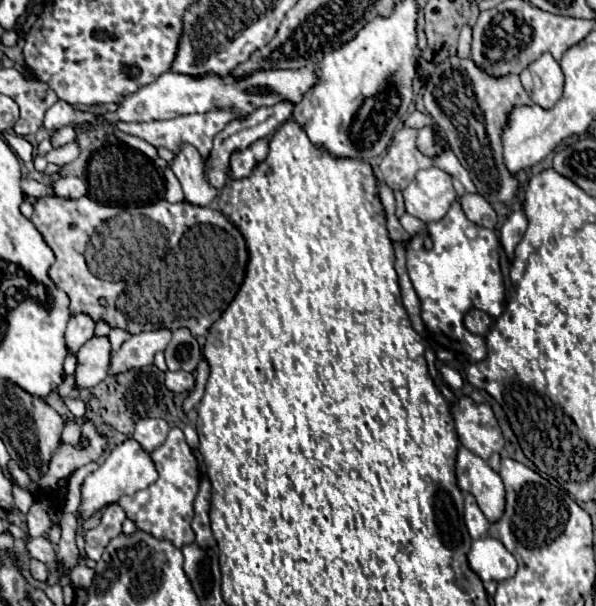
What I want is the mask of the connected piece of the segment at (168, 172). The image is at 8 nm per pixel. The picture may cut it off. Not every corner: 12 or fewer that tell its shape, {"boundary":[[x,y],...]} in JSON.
{"boundary":[[170,168],[166,180],[163,198],[171,203],[183,201],[181,185]]}

